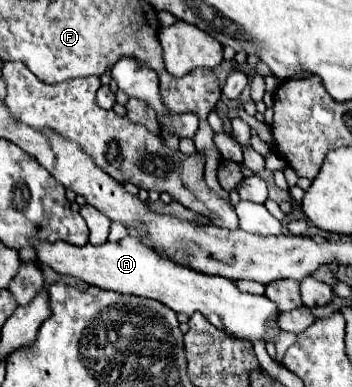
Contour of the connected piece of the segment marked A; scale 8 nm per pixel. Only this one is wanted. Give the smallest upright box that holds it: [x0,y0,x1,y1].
[30,235,278,341]

